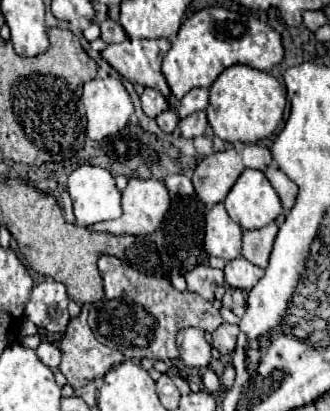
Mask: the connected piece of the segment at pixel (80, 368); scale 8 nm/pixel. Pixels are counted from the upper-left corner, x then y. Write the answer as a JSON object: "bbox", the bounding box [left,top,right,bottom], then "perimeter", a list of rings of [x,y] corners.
{"bbox":[59,306,123,388],"perimeter":[[[83,306],[81,314],[77,318],[71,318],[61,342],[59,342],[59,350],[61,350],[61,364],[59,370],[65,374],[67,384],[71,384],[73,388],[81,388],[91,380],[103,378],[113,366],[123,362],[123,354],[97,342],[97,338],[93,336],[89,324],[87,324],[87,306]]]}

